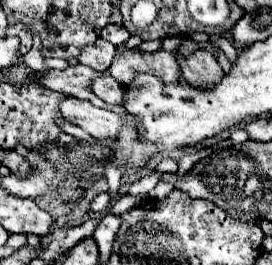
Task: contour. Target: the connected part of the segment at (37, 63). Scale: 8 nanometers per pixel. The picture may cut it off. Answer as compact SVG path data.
M37 35L33 37L31 50L25 54L25 65L29 65L31 69L37 69L37 71L51 71L51 67L47 67L45 57L41 53L41 39Z

